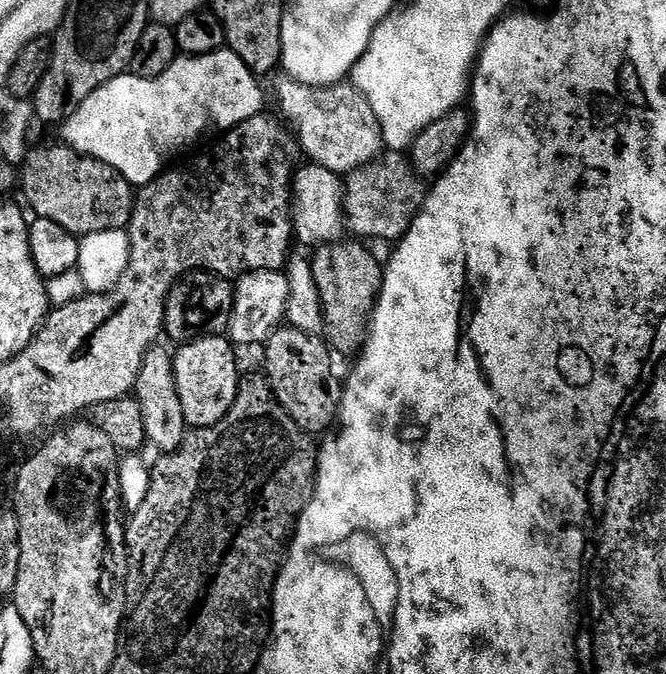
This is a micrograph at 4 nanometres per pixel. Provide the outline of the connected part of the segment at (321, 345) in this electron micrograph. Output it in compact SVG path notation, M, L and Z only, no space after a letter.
M280 330L267 341L264 348L266 350L265 375L270 382L292 382L291 413L296 418L300 418L300 426L308 426L312 430L322 428L332 416L330 400L326 396L325 389L334 371L332 371L330 348L325 341L327 342L327 339L319 334L307 334L299 330L282 333Z

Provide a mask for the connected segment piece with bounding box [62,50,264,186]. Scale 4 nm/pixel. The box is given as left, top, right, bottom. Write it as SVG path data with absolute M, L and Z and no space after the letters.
M221 50L215 56L193 58L181 55L166 70L166 74L162 74L156 80L124 79L117 79L111 86L105 86L89 96L88 103L68 117L62 131L64 140L72 147L69 149L73 153L99 160L132 186L147 186L152 181L159 180L169 167L167 164L179 152L194 147L207 132L216 132L219 128L235 129L243 125L240 124L243 120L258 115L264 108L264 92L256 81L259 79L231 50Z

